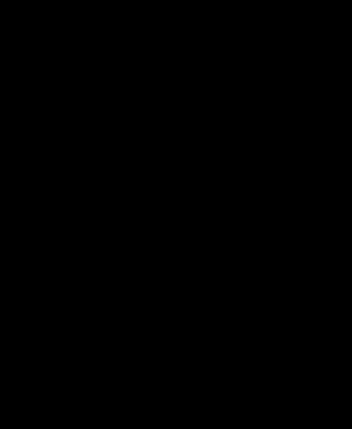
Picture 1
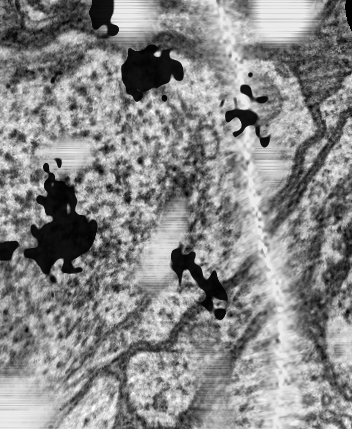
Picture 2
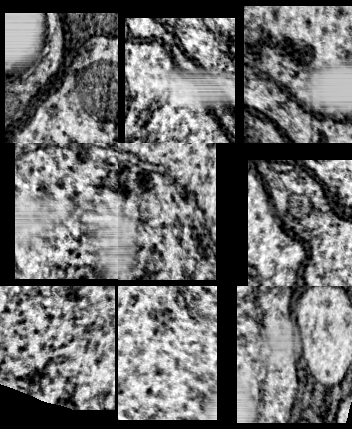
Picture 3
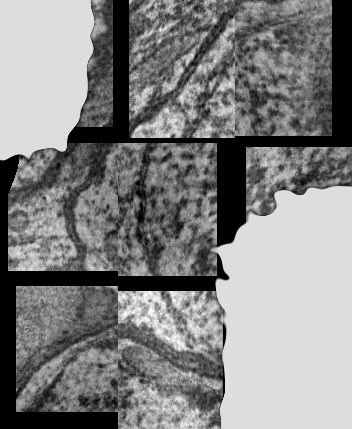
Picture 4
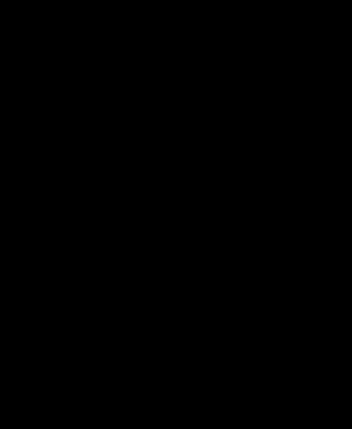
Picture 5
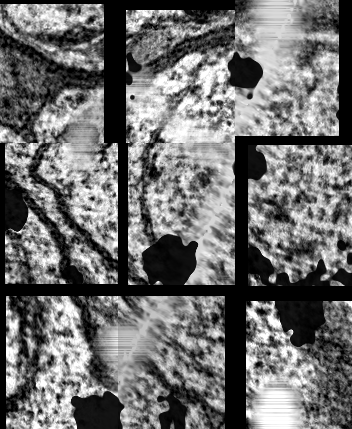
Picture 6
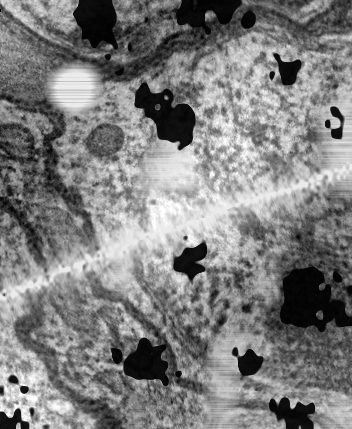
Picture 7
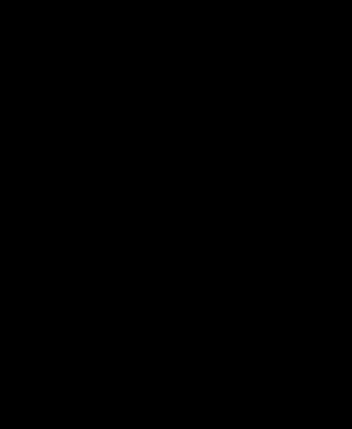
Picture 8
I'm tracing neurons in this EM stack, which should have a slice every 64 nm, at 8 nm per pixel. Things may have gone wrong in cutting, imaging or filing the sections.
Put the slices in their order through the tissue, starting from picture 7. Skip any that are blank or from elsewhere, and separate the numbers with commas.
7, 4, 6, 2, 3

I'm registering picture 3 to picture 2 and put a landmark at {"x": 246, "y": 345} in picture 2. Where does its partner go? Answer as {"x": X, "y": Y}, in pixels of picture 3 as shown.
{"x": 324, "y": 178}

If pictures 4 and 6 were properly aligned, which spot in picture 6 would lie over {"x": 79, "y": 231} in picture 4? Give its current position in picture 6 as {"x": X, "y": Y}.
{"x": 48, "y": 153}

